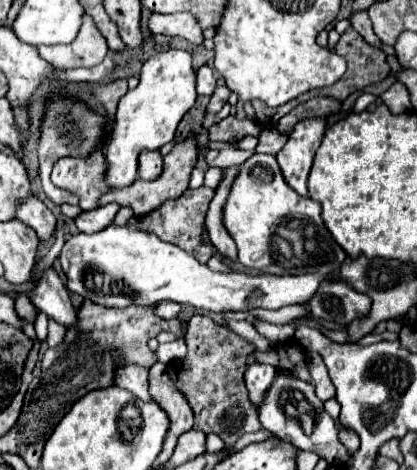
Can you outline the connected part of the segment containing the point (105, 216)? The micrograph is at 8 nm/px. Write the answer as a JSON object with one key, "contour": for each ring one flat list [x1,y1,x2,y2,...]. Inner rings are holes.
{"contour":[[112,202,112,204,106,204,106,206,98,206,94,210,88,210,88,212,80,212,76,218,74,218,74,224,80,232,86,232,86,234,92,234,92,232,98,232,102,228,106,228,108,224,112,224,116,212,118,212,118,204]]}

